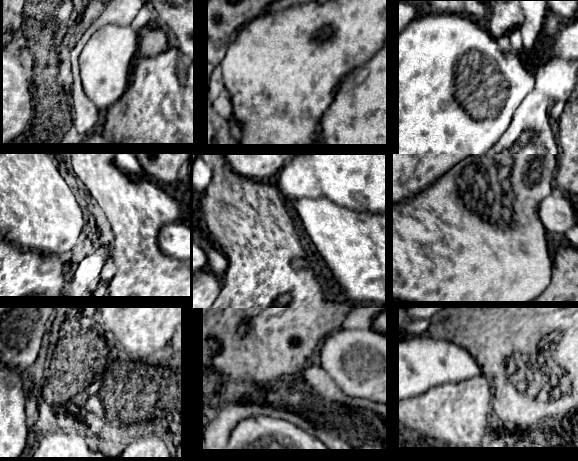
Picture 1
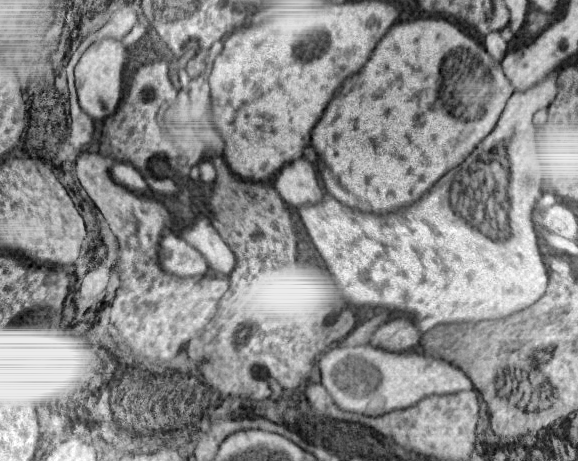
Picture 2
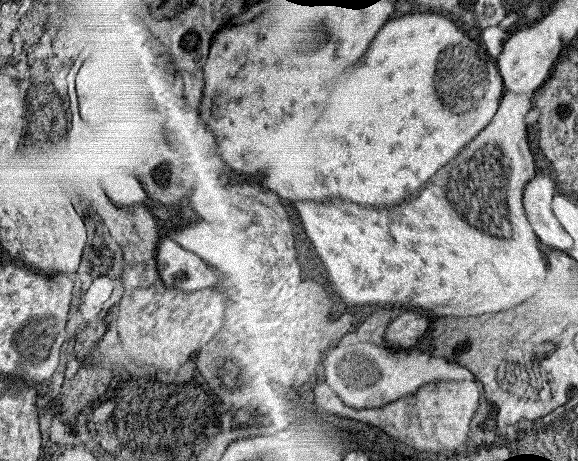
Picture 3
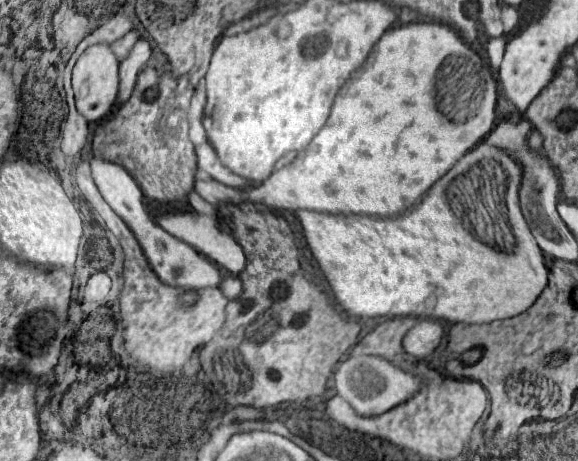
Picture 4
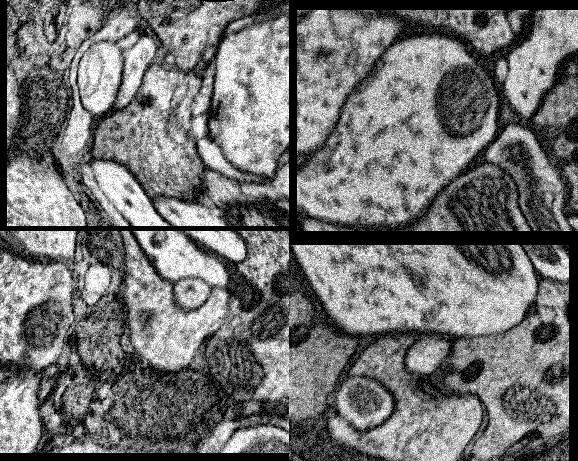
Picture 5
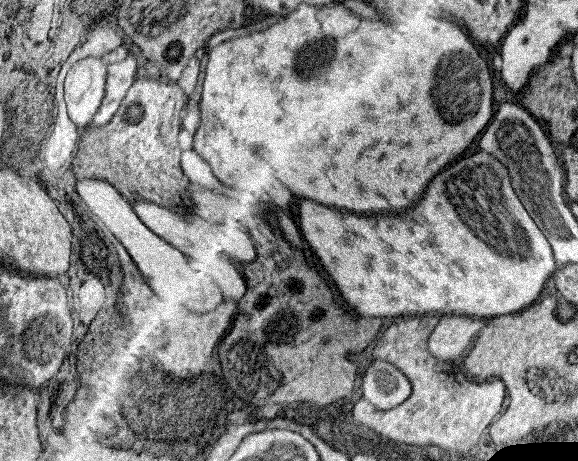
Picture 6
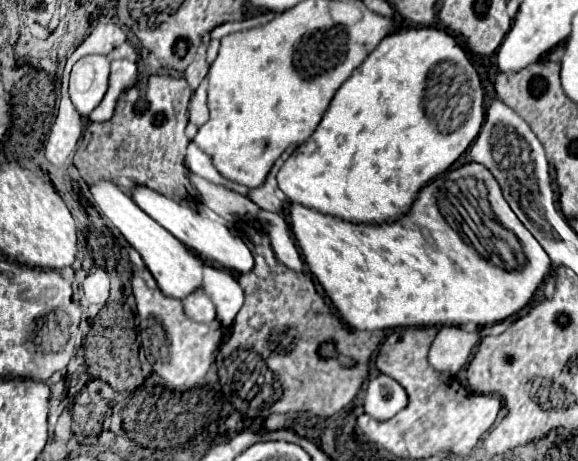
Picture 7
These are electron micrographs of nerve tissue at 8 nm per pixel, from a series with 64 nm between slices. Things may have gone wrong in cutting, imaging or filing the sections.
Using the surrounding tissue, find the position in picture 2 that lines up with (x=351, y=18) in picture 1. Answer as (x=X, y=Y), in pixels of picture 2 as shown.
(x=337, y=28)

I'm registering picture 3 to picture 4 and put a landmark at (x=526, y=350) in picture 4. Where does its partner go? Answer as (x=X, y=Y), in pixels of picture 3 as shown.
(x=524, y=343)

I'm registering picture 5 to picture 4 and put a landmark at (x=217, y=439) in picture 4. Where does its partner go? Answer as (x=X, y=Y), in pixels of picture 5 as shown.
(x=216, y=431)

